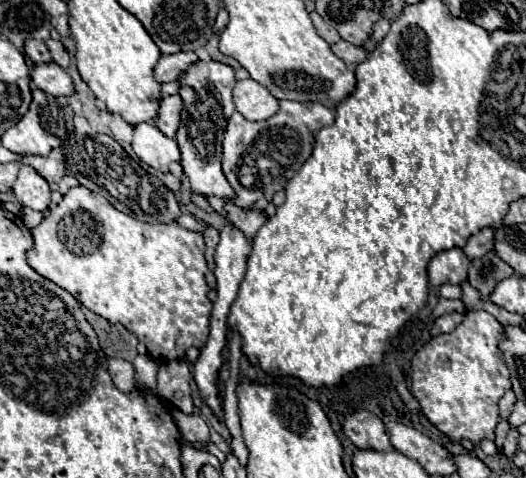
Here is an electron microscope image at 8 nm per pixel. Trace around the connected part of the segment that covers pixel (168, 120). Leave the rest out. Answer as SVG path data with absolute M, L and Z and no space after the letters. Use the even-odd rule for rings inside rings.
M167 95L161 99L161 107L159 107L159 117L155 121L155 125L167 133L167 137L175 137L177 129L179 129L179 117L181 117L181 107L183 101L179 95Z

